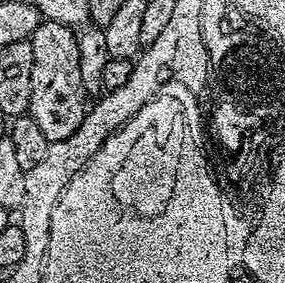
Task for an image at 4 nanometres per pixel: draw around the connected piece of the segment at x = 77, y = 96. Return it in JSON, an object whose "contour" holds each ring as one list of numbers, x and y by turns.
{"contour":[[42,21,29,40,32,45,32,101,28,113,50,143,64,141,79,129,88,110,84,81,80,81,77,34,62,23]]}

